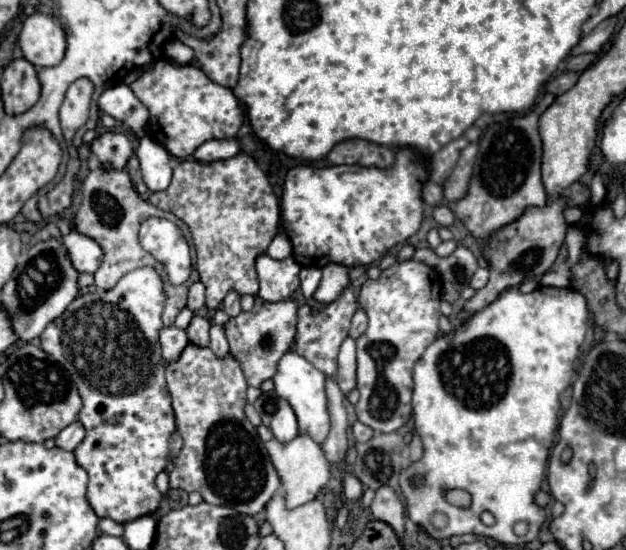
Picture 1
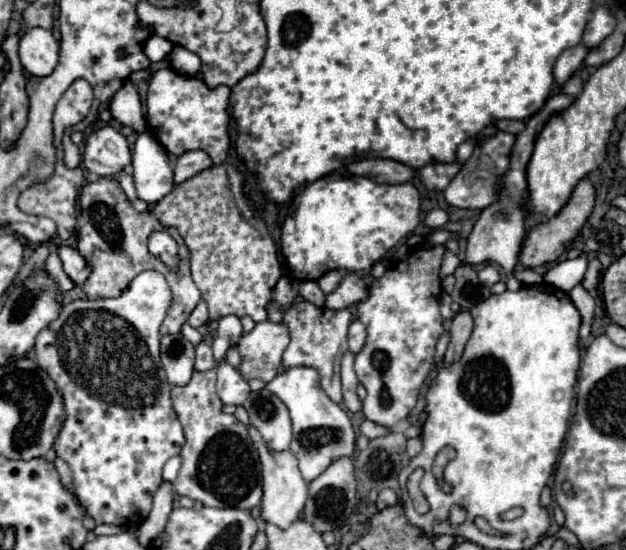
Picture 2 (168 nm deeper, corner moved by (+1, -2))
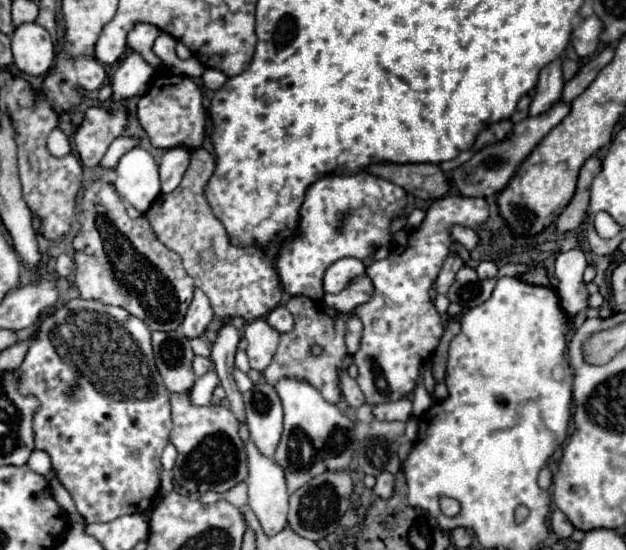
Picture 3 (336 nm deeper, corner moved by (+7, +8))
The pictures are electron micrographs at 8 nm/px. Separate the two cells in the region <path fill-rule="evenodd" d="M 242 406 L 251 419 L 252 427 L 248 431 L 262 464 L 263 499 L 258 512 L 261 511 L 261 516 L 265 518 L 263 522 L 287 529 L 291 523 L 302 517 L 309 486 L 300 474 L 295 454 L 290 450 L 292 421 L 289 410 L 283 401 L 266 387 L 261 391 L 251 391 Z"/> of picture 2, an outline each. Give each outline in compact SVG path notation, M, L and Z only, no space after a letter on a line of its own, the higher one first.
M266 387L261 391L251 391L247 401L242 406L251 419L252 427L255 427L260 432L271 451L281 453L282 450L290 449L292 441L291 417L287 406L283 404L283 401L276 394L272 394Z
M250 427L248 431L262 464L263 499L261 499L258 512L261 511L261 516L265 518L263 522L279 526L280 529L287 529L291 523L302 517L307 502L309 483L304 481L300 474L298 461L292 450L282 450L281 453L271 451L255 427Z

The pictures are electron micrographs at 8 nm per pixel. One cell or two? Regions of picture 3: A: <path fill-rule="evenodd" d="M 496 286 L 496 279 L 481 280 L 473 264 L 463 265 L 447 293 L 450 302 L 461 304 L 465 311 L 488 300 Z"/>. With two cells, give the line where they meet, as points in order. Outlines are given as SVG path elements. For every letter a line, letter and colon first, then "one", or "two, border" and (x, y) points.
A: one

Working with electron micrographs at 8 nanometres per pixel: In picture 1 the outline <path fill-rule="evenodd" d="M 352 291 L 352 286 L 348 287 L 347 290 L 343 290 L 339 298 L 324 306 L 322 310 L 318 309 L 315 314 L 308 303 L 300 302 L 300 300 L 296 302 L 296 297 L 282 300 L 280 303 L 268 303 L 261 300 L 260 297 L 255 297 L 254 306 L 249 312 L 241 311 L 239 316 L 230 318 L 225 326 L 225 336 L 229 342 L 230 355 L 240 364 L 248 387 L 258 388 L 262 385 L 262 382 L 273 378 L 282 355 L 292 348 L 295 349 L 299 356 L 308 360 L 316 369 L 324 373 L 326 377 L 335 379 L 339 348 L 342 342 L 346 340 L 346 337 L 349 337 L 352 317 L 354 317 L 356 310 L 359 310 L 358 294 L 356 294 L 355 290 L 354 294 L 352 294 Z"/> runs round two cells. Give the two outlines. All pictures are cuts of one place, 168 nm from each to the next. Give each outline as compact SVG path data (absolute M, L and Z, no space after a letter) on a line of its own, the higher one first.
M352 286L343 290L339 298L334 302L324 306L322 310L317 310L314 314L312 308L304 301L300 302L297 312L297 330L293 341L293 349L299 356L305 358L313 364L316 369L324 373L326 377L335 379L337 374L337 357L342 342L349 337L350 323L356 310L359 310L358 294Z
M255 297L249 312L241 311L239 316L230 318L225 326L225 336L229 342L230 355L240 364L248 387L260 387L262 382L275 376L279 360L293 347L297 330L297 312L300 300L296 297L280 303L268 303Z

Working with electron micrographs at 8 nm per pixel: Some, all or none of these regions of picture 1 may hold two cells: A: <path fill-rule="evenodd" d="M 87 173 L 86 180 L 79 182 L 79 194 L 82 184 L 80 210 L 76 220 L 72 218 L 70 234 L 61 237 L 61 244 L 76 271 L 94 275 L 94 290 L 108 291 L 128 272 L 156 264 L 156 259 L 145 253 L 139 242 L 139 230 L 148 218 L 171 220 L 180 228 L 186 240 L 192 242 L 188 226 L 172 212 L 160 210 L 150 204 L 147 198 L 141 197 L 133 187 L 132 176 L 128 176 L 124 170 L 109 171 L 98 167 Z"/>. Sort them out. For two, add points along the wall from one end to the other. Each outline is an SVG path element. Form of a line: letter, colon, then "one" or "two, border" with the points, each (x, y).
A: two, border (72, 228), (80, 234), (93, 239), (103, 254), (97, 269), (92, 274)

